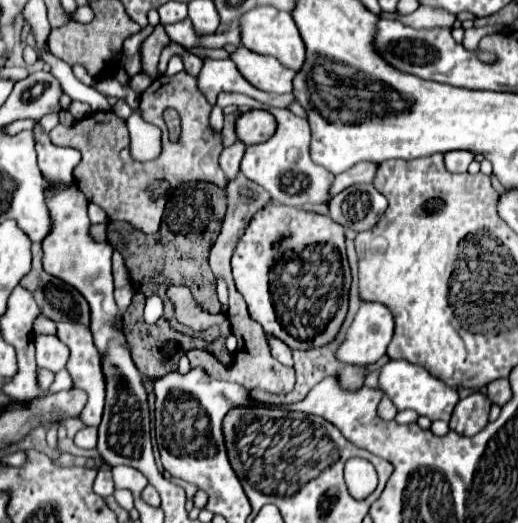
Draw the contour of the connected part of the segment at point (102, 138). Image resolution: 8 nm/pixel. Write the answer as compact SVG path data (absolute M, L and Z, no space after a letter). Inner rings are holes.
M182 70L172 78L162 76L154 80L142 92L140 116L162 130L162 152L156 160L138 162L130 156L130 136L126 122L114 112L92 112L86 118L76 120L72 126L58 124L50 132L50 138L54 144L76 148L82 154L80 164L74 168L74 178L90 202L98 204L110 220L124 220L144 234L154 234L160 226L160 218L166 206L166 194L174 186L204 180L226 188L228 180L224 178L224 172L218 166L222 140L220 134L210 132L210 110L212 106L200 92L198 80ZM166 108L174 108L180 114L182 130L180 140L176 144L168 140L168 130L162 120L162 112Z

